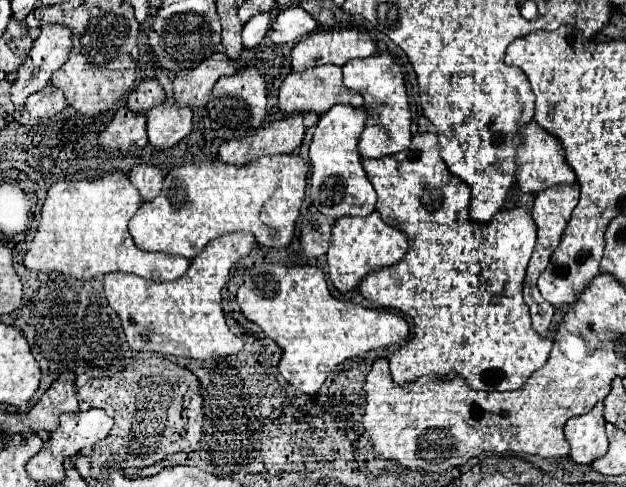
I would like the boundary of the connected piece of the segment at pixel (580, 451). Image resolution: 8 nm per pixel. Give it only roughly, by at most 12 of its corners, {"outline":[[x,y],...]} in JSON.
{"outline":[[602,402],[572,416],[564,434],[578,464],[608,450]]}

